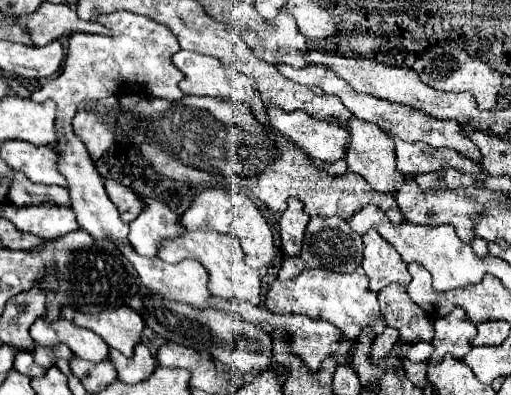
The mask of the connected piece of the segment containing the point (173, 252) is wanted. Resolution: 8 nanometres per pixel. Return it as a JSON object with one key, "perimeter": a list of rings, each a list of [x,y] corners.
{"perimeter":[[[184,228],[184,236],[174,238],[174,240],[166,240],[162,244],[162,250],[160,250],[158,256],[162,260],[170,262],[170,264],[182,262],[184,258],[194,258],[206,268],[208,284],[210,284],[210,296],[214,294],[214,296],[222,296],[222,298],[238,298],[238,300],[246,300],[254,306],[260,306],[262,304],[260,272],[246,266],[244,248],[242,248],[240,240],[258,244],[258,236],[256,236],[256,240],[252,240],[252,238],[240,238],[240,236],[234,238],[234,236],[228,236],[228,234],[210,232],[210,230],[186,230]]]}

